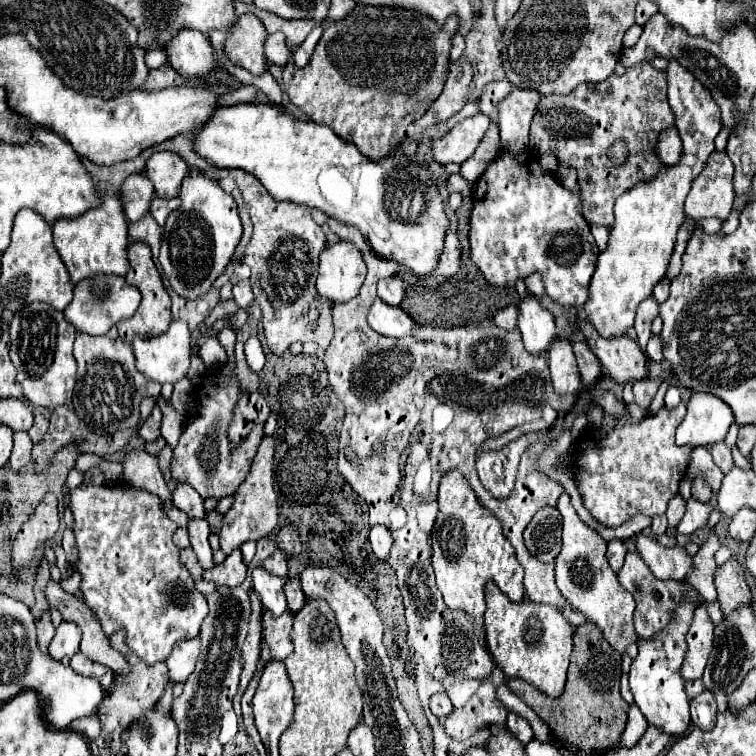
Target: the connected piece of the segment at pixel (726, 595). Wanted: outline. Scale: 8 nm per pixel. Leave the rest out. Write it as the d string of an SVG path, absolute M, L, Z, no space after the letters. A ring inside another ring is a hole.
M730 559L714 573L714 583L718 589L718 601L722 605L722 613L734 613L742 605L750 605L750 587L744 581L744 569L736 559Z

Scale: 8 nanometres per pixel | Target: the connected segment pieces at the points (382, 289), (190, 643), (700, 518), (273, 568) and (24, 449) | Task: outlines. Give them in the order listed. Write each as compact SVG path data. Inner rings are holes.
M390 277L390 279L382 279L378 283L378 297L386 303L386 305L392 305L392 307L398 307L404 297L406 297L406 289L404 289L404 283L400 277Z
M188 639L188 641L178 641L176 647L172 649L170 657L166 659L166 665L170 669L170 681L172 683L184 683L196 665L196 659L200 655L200 639Z
M690 497L686 501L686 513L684 513L684 517L680 519L680 523L676 527L678 535L690 535L696 529L702 529L708 523L710 511L712 511L710 503L700 503L700 501Z
M276 551L272 557L268 557L268 559L262 563L262 567L264 567L266 571L276 573L278 577L282 577L282 575L288 573L288 567L286 567L286 561L284 561L284 559L286 559L284 553L282 553L282 551Z
M26 431L14 433L14 449L12 449L12 459L10 459L10 469L20 471L24 465L30 463L30 451L32 451L32 439L28 437Z

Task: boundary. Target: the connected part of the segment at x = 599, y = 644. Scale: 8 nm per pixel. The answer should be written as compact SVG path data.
M584 623L574 633L574 651L562 697L546 697L530 683L518 679L510 679L508 687L550 727L556 745L576 745L584 753L608 753L620 747L628 719L628 703L620 695L620 677L622 657L608 645L596 625Z

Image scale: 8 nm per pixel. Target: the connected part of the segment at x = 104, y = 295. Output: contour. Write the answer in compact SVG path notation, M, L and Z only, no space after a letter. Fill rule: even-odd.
M90 277L80 281L74 287L74 299L64 309L64 317L68 323L76 327L80 333L88 335L104 335L112 325L118 325L124 319L130 319L140 305L140 291L126 283L122 277Z

